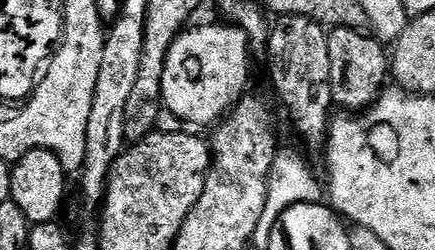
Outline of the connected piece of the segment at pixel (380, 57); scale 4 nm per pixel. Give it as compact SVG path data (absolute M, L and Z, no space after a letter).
M332 27L327 31L331 98L344 112L362 113L373 106L389 83L389 51L383 43L363 31Z

